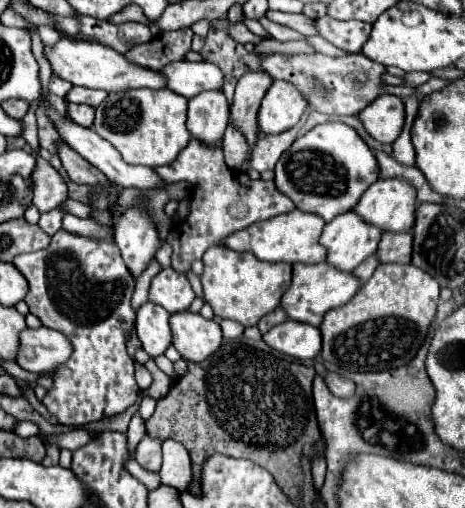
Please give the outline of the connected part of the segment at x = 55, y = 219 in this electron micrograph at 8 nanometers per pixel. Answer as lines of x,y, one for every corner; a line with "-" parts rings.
51,210
47,214
41,214
39,226
47,232
47,234
55,234
61,228
61,220
63,220
63,212
61,210

